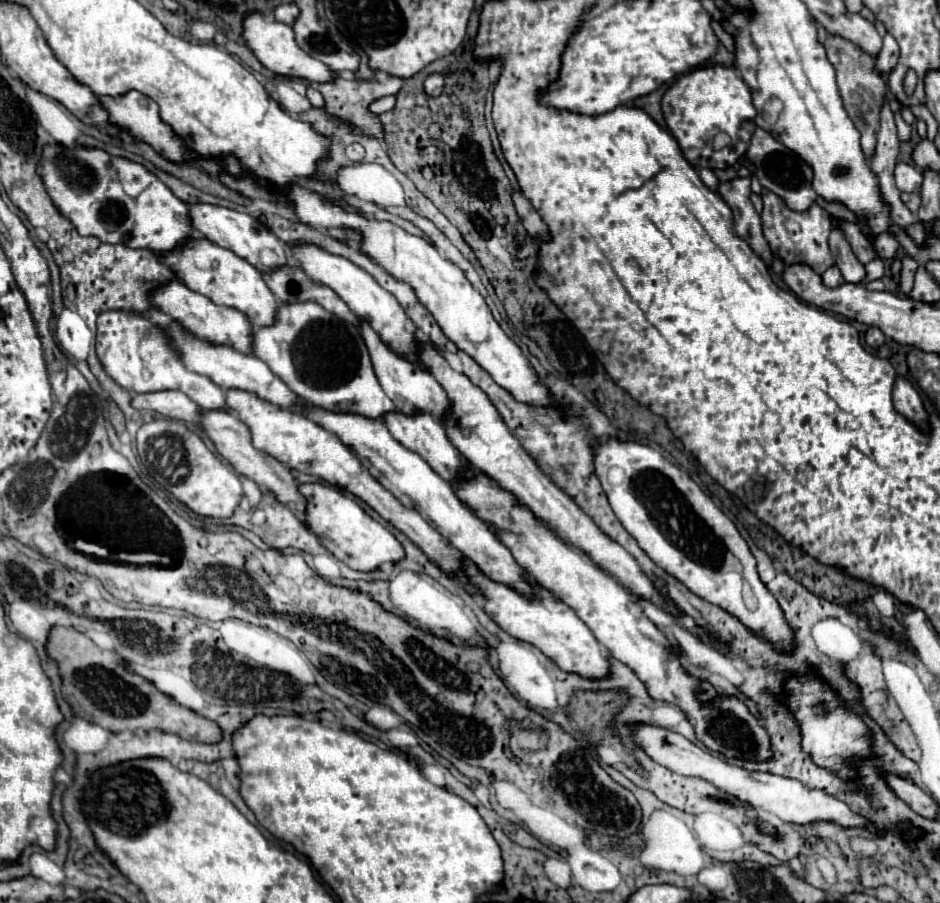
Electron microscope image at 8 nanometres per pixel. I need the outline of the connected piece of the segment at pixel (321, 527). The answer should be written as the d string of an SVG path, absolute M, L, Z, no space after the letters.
M311 482L311 484L299 484L299 492L307 500L305 518L309 530L337 560L341 560L349 568L371 572L379 568L383 562L393 564L405 556L397 538L385 526L381 526L371 516L367 516L363 508L355 504L355 500L345 496L339 488L321 482Z

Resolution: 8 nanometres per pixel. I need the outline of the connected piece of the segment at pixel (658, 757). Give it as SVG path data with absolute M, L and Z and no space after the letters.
M633 726L635 732L635 742L661 766L681 774L681 776L693 776L693 778L703 778L711 782L715 788L719 788L723 794L733 796L741 802L747 802L755 806L757 810L775 816L781 822L795 822L795 824L809 824L817 820L829 820L837 822L841 826L869 826L867 820L859 814L855 814L843 800L829 796L823 790L815 790L809 786L803 786L801 782L793 778L783 778L767 772L749 772L739 766L731 766L723 762L719 756L711 754L709 750L699 748L697 744L689 742L681 734L675 734L671 730L655 730L655 726Z

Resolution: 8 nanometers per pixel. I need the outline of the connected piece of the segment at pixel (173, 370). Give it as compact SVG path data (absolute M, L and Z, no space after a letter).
M109 310L97 318L97 358L103 370L129 392L159 392L179 390L205 410L227 410L223 390L211 378L195 374L183 366L171 350L165 332L137 312Z

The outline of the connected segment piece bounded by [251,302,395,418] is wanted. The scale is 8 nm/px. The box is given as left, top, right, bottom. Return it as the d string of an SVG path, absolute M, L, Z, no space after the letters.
M315 302L279 306L271 326L253 330L251 354L261 358L275 376L309 404L369 418L381 418L385 412L395 410L395 404L385 396L375 378L369 352L357 328L335 318Z

